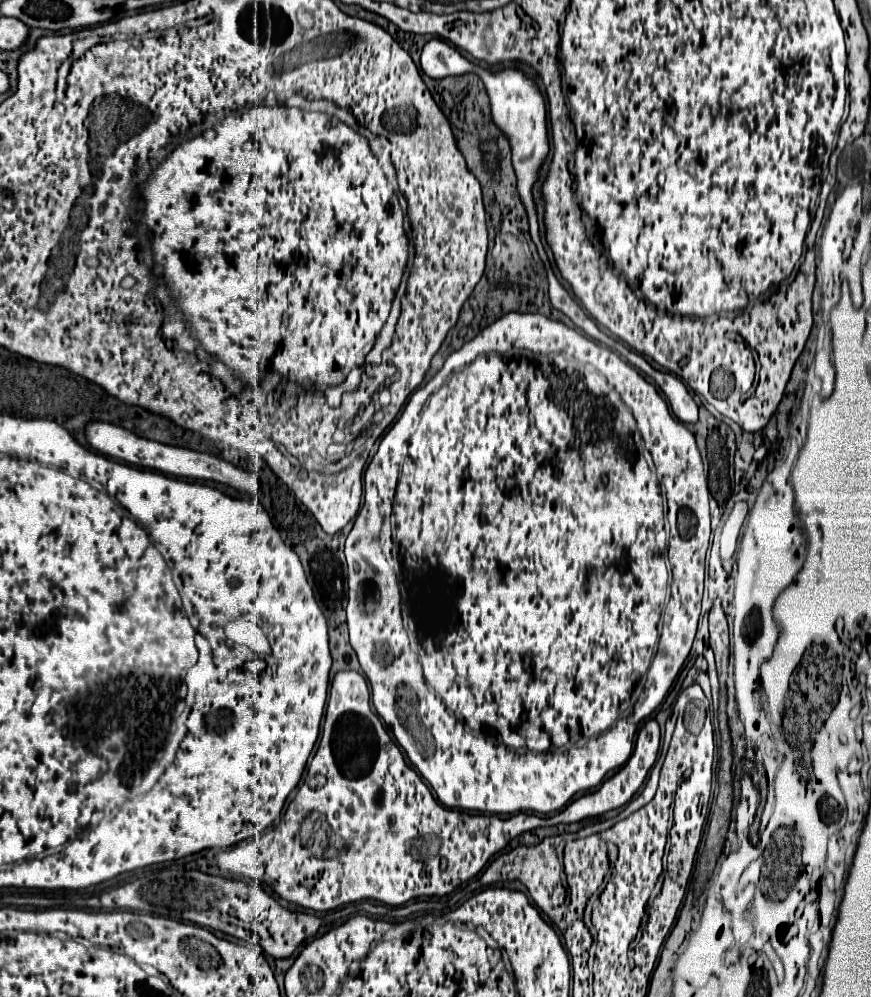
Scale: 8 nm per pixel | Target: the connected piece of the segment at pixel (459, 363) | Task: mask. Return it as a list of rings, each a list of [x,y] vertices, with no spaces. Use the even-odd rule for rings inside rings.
[[[506,313],[506,315],[502,315],[502,317],[500,317],[500,319],[496,319],[496,321],[494,321],[494,323],[492,323],[492,325],[488,325],[488,327],[486,327],[486,329],[482,329],[482,331],[480,331],[480,333],[478,333],[478,335],[476,335],[476,337],[474,337],[474,339],[470,339],[470,341],[468,341],[468,343],[464,343],[464,347],[462,347],[462,349],[458,349],[458,351],[454,351],[454,353],[452,353],[452,355],[450,355],[450,357],[448,357],[448,359],[446,359],[446,363],[444,363],[444,367],[442,367],[442,369],[440,369],[440,371],[438,371],[438,373],[436,373],[436,375],[434,375],[434,377],[432,377],[432,379],[430,379],[430,381],[428,381],[428,383],[426,383],[426,385],[424,385],[424,387],[420,387],[420,389],[416,389],[416,391],[414,391],[414,393],[412,393],[412,397],[410,397],[410,401],[408,401],[408,403],[406,403],[406,407],[404,407],[404,411],[402,411],[402,415],[400,415],[400,419],[398,419],[398,421],[396,421],[396,423],[394,423],[394,425],[392,425],[392,429],[390,429],[390,431],[388,431],[388,433],[386,433],[386,435],[384,435],[384,439],[382,439],[382,443],[380,443],[380,447],[378,447],[378,451],[376,451],[376,455],[374,455],[374,457],[372,457],[372,461],[370,461],[370,465],[368,465],[368,467],[366,467],[366,473],[364,473],[364,503],[362,503],[362,509],[360,509],[360,511],[358,511],[358,515],[356,515],[356,519],[354,519],[354,527],[352,527],[352,531],[350,531],[350,533],[348,533],[348,539],[346,539],[346,547],[344,547],[344,553],[346,553],[346,561],[348,561],[348,591],[350,591],[350,601],[348,601],[348,607],[346,607],[346,613],[348,613],[348,629],[350,629],[350,645],[352,645],[352,649],[354,649],[354,651],[356,651],[356,655],[358,655],[358,661],[360,661],[360,665],[362,665],[362,671],[364,671],[364,675],[366,675],[366,677],[368,677],[368,681],[370,681],[370,687],[372,687],[372,703],[374,703],[374,709],[376,709],[376,713],[378,713],[378,715],[380,715],[380,717],[382,717],[382,719],[384,719],[384,723],[386,723],[386,725],[388,725],[388,727],[390,727],[390,729],[392,729],[392,733],[394,733],[394,737],[396,737],[396,741],[398,741],[398,745],[400,745],[400,747],[402,747],[402,749],[404,749],[404,751],[406,751],[406,755],[408,755],[408,759],[410,759],[410,763],[412,763],[412,765],[414,765],[414,767],[416,767],[416,771],[418,771],[418,773],[420,773],[420,775],[422,775],[422,777],[424,777],[424,779],[426,779],[426,781],[428,781],[428,783],[430,783],[430,785],[432,785],[432,789],[434,789],[434,793],[436,793],[436,797],[438,797],[438,801],[440,801],[440,803],[442,803],[442,805],[446,805],[446,807],[452,807],[452,809],[466,809],[466,811],[482,811],[482,813],[494,813],[494,815],[512,815],[512,813],[520,813],[520,811],[532,811],[532,813],[540,813],[540,815],[548,815],[548,813],[554,813],[554,811],[560,811],[560,809],[562,809],[562,807],[564,807],[564,805],[566,805],[566,803],[568,803],[568,801],[570,801],[570,799],[572,799],[572,795],[576,795],[576,793],[578,793],[578,791],[588,791],[588,789],[594,789],[594,787],[598,787],[598,785],[600,785],[600,781],[602,781],[602,779],[604,779],[604,775],[606,775],[606,773],[608,773],[608,771],[614,771],[614,769],[618,769],[618,767],[622,767],[622,765],[624,765],[624,763],[626,763],[626,761],[628,761],[628,757],[630,757],[630,753],[632,753],[632,749],[634,749],[634,735],[636,735],[636,729],[638,729],[638,723],[642,723],[642,721],[644,721],[644,719],[646,719],[646,717],[650,717],[650,713],[652,713],[652,711],[654,711],[654,709],[656,709],[656,707],[658,707],[658,705],[660,705],[660,703],[662,703],[662,699],[664,699],[664,697],[666,697],[666,693],[668,693],[668,689],[670,689],[670,685],[672,685],[672,683],[674,683],[674,679],[676,679],[676,675],[678,675],[678,673],[679,673],[679,672],[680,672],[680,669],[681,669],[681,668],[682,668],[682,666],[683,666],[683,664],[684,664],[684,662],[685,662],[685,661],[686,661],[686,659],[687,659],[687,658],[688,658],[688,655],[689,655],[689,653],[690,653],[690,650],[691,650],[691,648],[692,648],[692,645],[693,645],[693,642],[694,642],[694,637],[692,637],[692,633],[696,633],[696,632],[697,632],[697,627],[698,627],[698,621],[699,621],[699,618],[700,618],[700,614],[701,614],[701,601],[702,601],[702,597],[703,597],[703,591],[704,591],[704,579],[705,579],[705,573],[706,573],[706,571],[705,571],[705,569],[706,569],[706,567],[705,567],[705,565],[706,565],[706,551],[708,551],[708,549],[709,549],[709,545],[710,545],[710,537],[711,537],[711,534],[712,534],[712,529],[711,529],[711,522],[710,522],[710,518],[711,518],[711,516],[710,516],[710,506],[709,506],[709,501],[710,501],[710,490],[709,490],[709,487],[708,487],[708,481],[706,481],[706,471],[704,471],[704,463],[703,463],[703,460],[702,460],[702,457],[700,457],[700,451],[698,451],[698,447],[696,447],[696,439],[694,439],[694,435],[692,435],[692,433],[690,433],[690,431],[688,431],[688,429],[686,429],[686,427],[684,427],[684,425],[682,425],[682,423],[680,423],[680,421],[678,421],[678,419],[674,419],[674,417],[670,417],[670,413],[668,413],[668,403],[666,403],[666,401],[664,401],[664,399],[662,399],[662,397],[660,397],[660,393],[658,393],[658,389],[656,389],[656,387],[654,387],[654,385],[652,385],[652,383],[648,383],[648,381],[646,381],[646,379],[644,379],[644,377],[642,377],[642,375],[640,375],[640,373],[638,373],[638,371],[636,371],[636,369],[634,369],[634,367],[632,367],[632,365],[628,365],[628,363],[626,363],[626,361],[622,361],[622,359],[620,359],[620,357],[618,357],[618,355],[616,355],[616,353],[614,353],[614,351],[612,351],[612,349],[608,349],[608,347],[604,347],[604,345],[598,345],[598,343],[594,343],[594,341],[592,341],[592,339],[590,339],[590,337],[586,337],[586,335],[584,335],[584,333],[580,333],[580,331],[576,331],[576,329],[572,329],[572,327],[568,327],[568,325],[564,325],[564,323],[560,323],[560,321],[554,321],[554,319],[550,319],[550,317],[544,317],[544,315],[538,315],[538,313]],[[665,501],[666,501],[666,504],[667,504],[667,508],[668,508],[668,510],[667,510],[667,514],[666,514],[666,519],[665,519],[665,523],[666,523],[666,521],[667,521],[667,522],[668,522],[668,524],[669,524],[669,527],[670,527],[670,531],[669,531],[669,532],[666,532],[666,531],[664,531],[664,515],[665,515],[665,513],[664,513],[664,502],[665,502]],[[384,569],[396,569],[396,571],[394,571],[394,573],[398,573],[398,571],[400,571],[400,573],[398,573],[398,587],[400,587],[400,597],[402,597],[402,595],[404,595],[404,599],[406,599],[406,615],[400,615],[400,603],[398,603],[398,611],[396,611],[396,613],[394,613],[394,609],[388,609],[388,607],[392,607],[392,605],[388,605],[388,603],[386,603],[386,605],[384,605],[384,603],[382,603],[382,589],[386,589],[386,587],[388,587],[388,585],[386,585],[386,583],[382,583],[382,581],[380,581],[380,579],[378,579],[378,573],[384,573]],[[434,577],[436,577],[436,631],[428,631],[428,627],[430,627],[430,629],[432,629],[432,625],[434,625]],[[370,585],[374,585],[374,589],[376,589],[376,591],[378,591],[378,599],[376,599],[376,603],[370,603],[370,595],[372,595],[372,589],[370,589]],[[660,647],[664,647],[664,649],[669,649],[669,653],[664,653],[664,657],[660,657]],[[635,703],[636,703],[636,709],[634,709],[634,713],[632,713],[632,715],[636,715],[636,729],[634,729],[634,727],[632,727],[632,729],[628,729],[628,725],[626,725],[626,721],[622,721],[622,718],[625,718],[625,717],[628,717],[628,716],[629,716],[629,715],[630,715],[630,712],[631,712],[631,709],[632,709],[632,707],[633,707],[633,705],[634,705],[634,704],[635,704]]]

